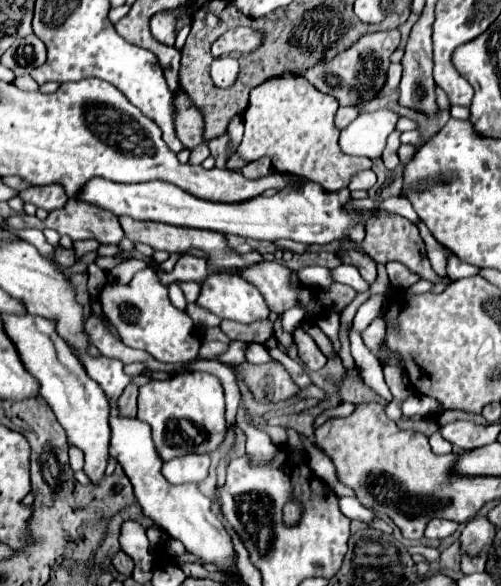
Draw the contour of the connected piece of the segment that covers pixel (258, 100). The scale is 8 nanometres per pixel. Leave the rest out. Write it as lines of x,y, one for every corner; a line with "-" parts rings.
273,77
251,89
249,107
243,113
245,135
237,155
245,161
255,161
267,155
279,173
307,177
327,191
343,189
357,171
371,167
371,159
345,155
341,151
339,129
335,125
337,109
337,99
317,91
307,79

